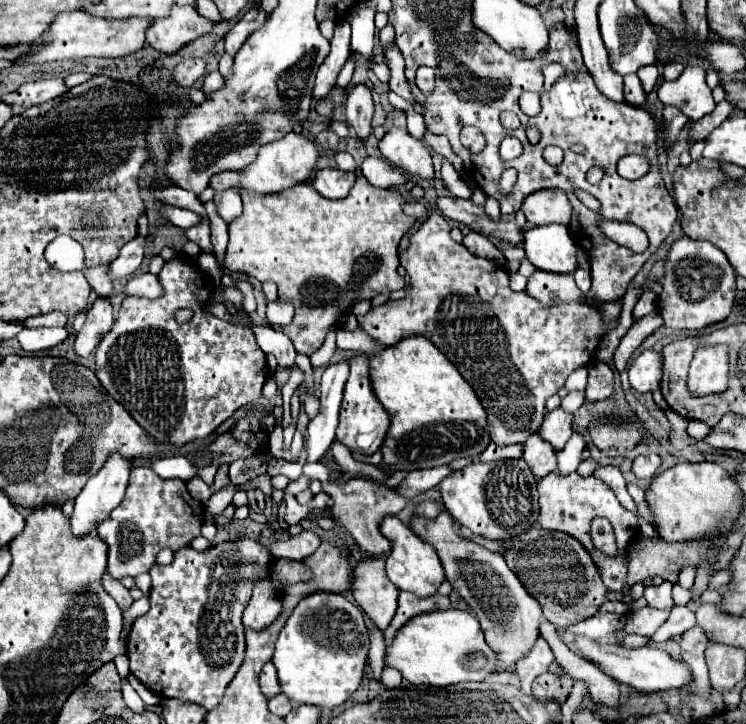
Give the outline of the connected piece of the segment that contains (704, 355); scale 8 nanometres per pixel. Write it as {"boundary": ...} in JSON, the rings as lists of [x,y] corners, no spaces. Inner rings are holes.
{"boundary":[[[706,347],[694,353],[690,373],[688,373],[688,389],[694,395],[718,393],[726,389],[728,383],[728,353],[726,347]]]}

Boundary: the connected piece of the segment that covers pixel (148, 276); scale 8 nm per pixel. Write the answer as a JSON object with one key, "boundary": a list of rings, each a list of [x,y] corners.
{"boundary":[[[144,273],[144,275],[132,277],[124,285],[124,293],[126,295],[132,295],[132,297],[148,297],[148,299],[154,299],[154,297],[162,295],[162,287],[158,285],[158,279],[152,273]]]}

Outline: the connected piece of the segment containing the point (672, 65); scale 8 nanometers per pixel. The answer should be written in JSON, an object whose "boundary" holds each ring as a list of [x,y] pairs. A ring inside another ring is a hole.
{"boundary":[[[670,61],[670,63],[666,63],[664,65],[664,79],[666,81],[674,81],[674,79],[678,79],[680,77],[680,73],[684,71],[684,65],[682,63],[678,63],[678,61]]]}

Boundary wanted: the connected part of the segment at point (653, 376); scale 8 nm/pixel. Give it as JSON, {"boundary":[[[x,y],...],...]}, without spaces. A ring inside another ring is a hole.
{"boundary":[[[644,349],[628,369],[632,389],[636,389],[638,393],[652,393],[660,389],[662,367],[662,353],[658,349]]]}

